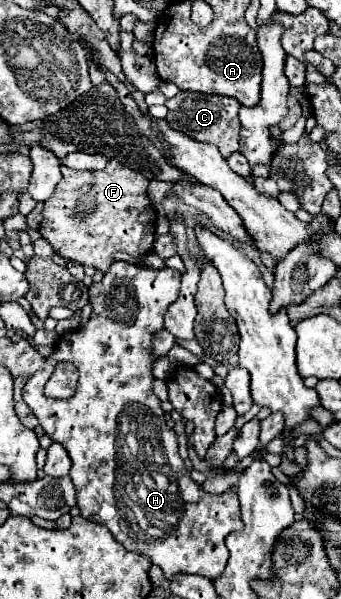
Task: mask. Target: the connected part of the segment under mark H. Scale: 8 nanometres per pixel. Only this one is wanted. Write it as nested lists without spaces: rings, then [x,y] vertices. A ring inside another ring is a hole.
[[[115,261],[109,273],[89,287],[89,301],[93,305],[89,323],[79,331],[59,337],[55,353],[47,357],[45,367],[25,383],[23,399],[45,433],[67,449],[73,463],[69,475],[77,489],[77,507],[83,519],[105,525],[125,549],[147,555],[163,569],[167,581],[179,573],[203,575],[213,581],[223,573],[229,557],[225,537],[231,531],[243,529],[239,497],[235,497],[233,487],[221,495],[207,493],[203,485],[191,479],[177,453],[177,435],[167,429],[165,411],[153,393],[153,363],[157,361],[153,355],[153,337],[165,329],[163,313],[167,313],[167,305],[179,295],[179,281],[181,273],[169,267],[159,271],[127,261]],[[59,361],[69,361],[79,371],[79,385],[71,399],[51,399],[43,395],[43,381],[51,377],[55,363]]]

